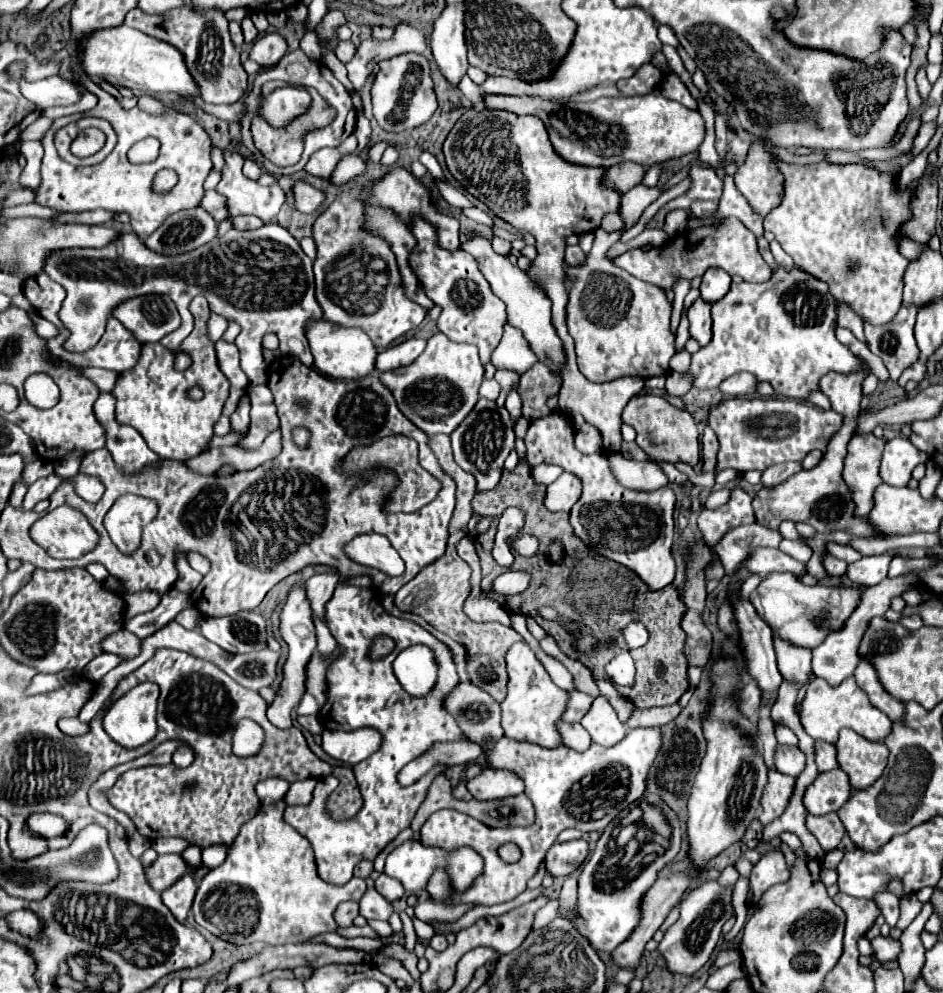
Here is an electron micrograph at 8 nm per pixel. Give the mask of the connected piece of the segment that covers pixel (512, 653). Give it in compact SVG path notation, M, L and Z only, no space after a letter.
M513 644L507 654L507 672L509 672L509 694L501 702L503 708L503 726L505 736L515 740L535 742L545 748L557 748L563 744L557 730L557 722L563 720L567 710L569 694L553 684L551 676L527 644Z

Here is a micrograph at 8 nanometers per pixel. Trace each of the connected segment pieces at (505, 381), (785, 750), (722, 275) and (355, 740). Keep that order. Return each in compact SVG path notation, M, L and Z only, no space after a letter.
M497 370L495 380L501 384L501 394L499 394L499 398L497 398L497 406L504 406L507 398L507 392L511 390L513 382L517 382L517 380L519 380L519 374L513 374L511 370Z
M779 746L777 756L775 756L775 764L781 774L789 774L789 776L797 778L805 770L805 754L799 748Z
M709 268L703 274L701 296L707 302L717 302L717 300L721 300L729 292L729 286L731 286L731 276L725 270L721 270L721 268Z
M359 728L355 732L325 729L321 734L322 749L334 759L353 766L375 754L383 736L373 728Z

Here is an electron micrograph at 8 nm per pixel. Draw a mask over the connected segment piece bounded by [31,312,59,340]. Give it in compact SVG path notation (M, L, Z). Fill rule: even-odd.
M31 312L31 318L33 318L35 330L37 330L37 334L39 334L41 338L49 340L49 338L55 338L55 336L59 334L59 328L57 328L55 324L51 324L49 320L45 320L43 316L39 316L37 312Z

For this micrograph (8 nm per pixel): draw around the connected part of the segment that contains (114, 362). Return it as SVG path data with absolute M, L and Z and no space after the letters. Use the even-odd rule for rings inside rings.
M111 318L106 326L105 336L87 352L75 354L67 352L63 348L65 342L59 346L53 346L55 354L61 358L65 356L67 362L73 362L77 366L95 366L95 368L107 368L107 370L129 370L139 362L141 356L141 344L129 334L129 330L123 328L123 324L117 318Z

